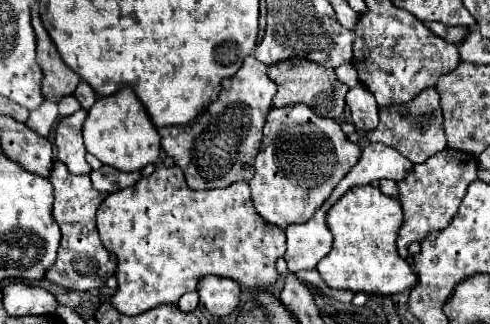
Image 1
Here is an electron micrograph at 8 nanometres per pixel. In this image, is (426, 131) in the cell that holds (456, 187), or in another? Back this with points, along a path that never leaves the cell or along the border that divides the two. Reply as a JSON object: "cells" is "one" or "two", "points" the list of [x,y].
{"cells":"two","points":[[415,164],[427,162],[428,158],[431,158],[432,156],[439,154],[442,150],[445,150],[447,147]]}

